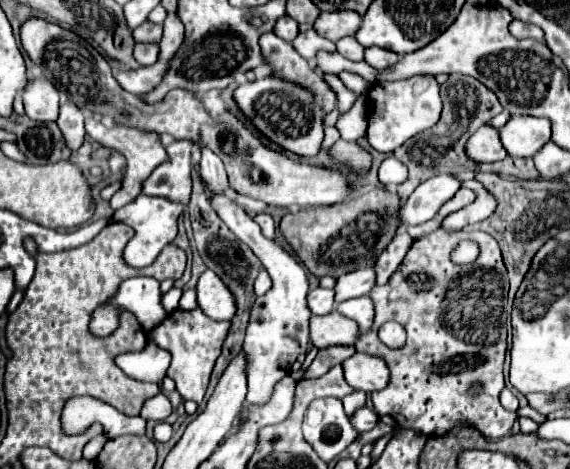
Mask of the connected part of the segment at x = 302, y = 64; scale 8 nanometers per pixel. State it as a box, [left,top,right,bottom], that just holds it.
[259,32,337,112]

